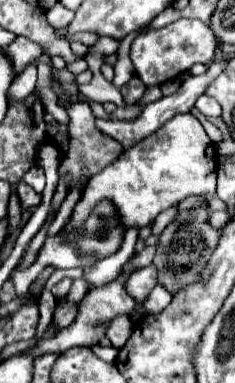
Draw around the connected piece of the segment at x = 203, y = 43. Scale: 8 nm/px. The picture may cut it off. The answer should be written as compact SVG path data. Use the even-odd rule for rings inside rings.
M177 19L161 29L151 29L145 35L137 35L131 43L131 61L135 75L147 85L163 85L165 81L175 79L179 73L185 73L195 63L209 63L215 55L215 35L211 27L199 19Z

